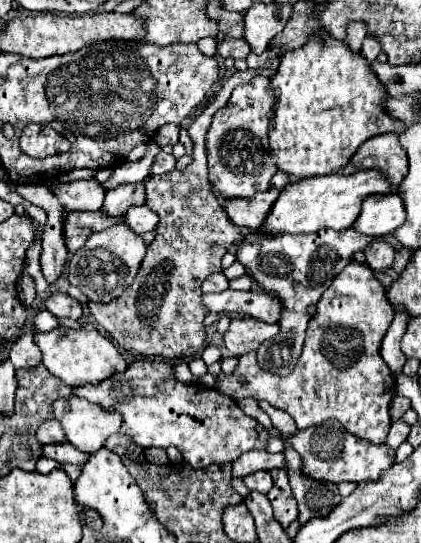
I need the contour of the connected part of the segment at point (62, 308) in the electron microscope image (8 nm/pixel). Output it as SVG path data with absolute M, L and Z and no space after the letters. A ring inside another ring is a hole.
M54 293L46 299L46 309L56 317L70 317L80 319L82 307L76 299L72 299L68 293Z

